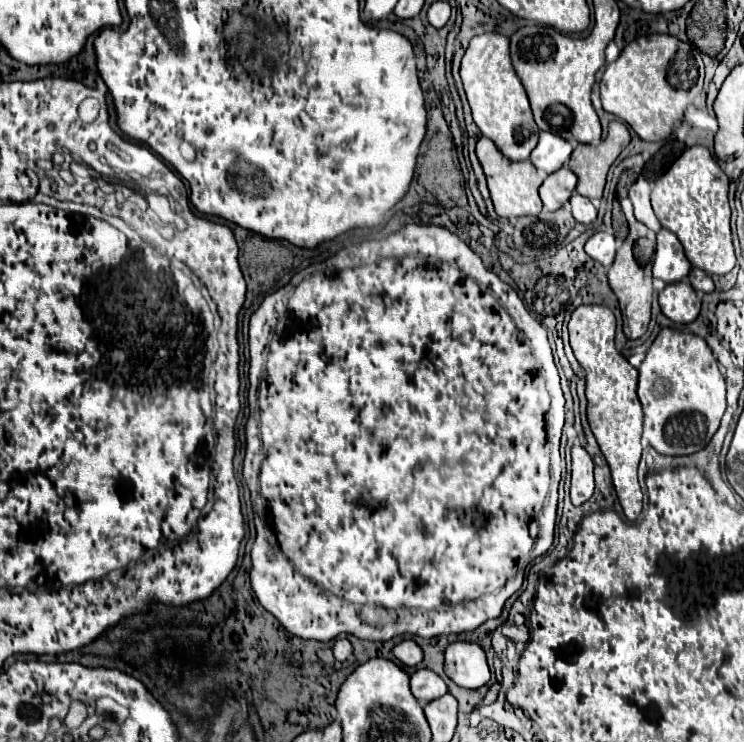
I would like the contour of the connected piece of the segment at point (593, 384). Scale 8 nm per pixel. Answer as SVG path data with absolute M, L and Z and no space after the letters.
M582 304L572 312L572 318L568 322L568 334L570 334L570 346L576 356L576 360L584 366L586 370L586 398L588 398L588 424L598 440L598 446L612 470L612 480L614 488L618 494L618 500L629 522L634 522L638 514L642 512L642 490L638 484L638 462L640 462L640 436L642 436L642 406L636 396L636 382L638 382L638 370L630 366L630 362L618 352L615 344L616 318L610 308L600 306L600 304Z

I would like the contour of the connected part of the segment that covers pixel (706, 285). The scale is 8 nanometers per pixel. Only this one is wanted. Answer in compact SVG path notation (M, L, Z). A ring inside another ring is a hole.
M692 268L688 280L690 280L690 284L692 284L698 292L712 292L712 290L714 290L712 278L710 278L704 270L700 270L700 268Z

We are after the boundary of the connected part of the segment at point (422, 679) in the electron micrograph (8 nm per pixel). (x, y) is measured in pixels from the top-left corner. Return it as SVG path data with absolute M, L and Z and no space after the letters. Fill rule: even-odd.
M418 668L410 678L410 690L414 692L414 698L420 704L428 704L430 700L436 700L448 692L444 680L436 676L428 668Z

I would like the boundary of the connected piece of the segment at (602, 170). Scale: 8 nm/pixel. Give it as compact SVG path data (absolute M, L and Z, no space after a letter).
M610 122L608 136L592 146L578 144L570 156L570 170L578 176L576 192L590 200L600 200L606 184L606 174L618 154L628 146L630 132L622 122Z

